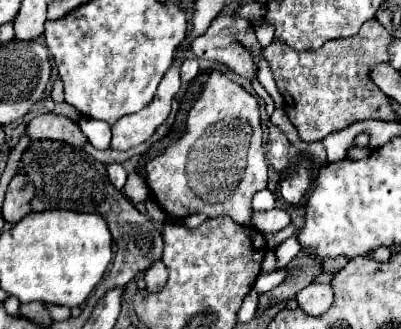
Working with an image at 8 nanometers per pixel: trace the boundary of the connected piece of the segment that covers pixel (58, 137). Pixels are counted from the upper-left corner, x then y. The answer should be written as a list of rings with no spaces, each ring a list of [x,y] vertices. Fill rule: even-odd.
[[[42,113],[42,115],[34,117],[32,121],[28,121],[26,133],[32,141],[52,139],[52,141],[72,143],[76,147],[84,147],[88,143],[88,139],[82,135],[80,127],[74,121],[70,121],[66,117],[58,117],[54,113]]]

